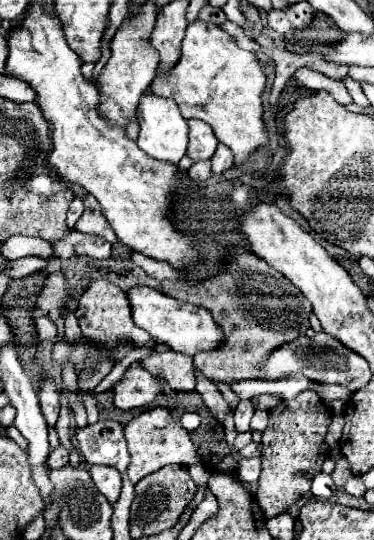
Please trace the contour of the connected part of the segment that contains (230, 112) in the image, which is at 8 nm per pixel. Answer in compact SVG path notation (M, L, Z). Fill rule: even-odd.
M194 21L188 25L184 41L182 41L182 59L176 63L176 67L170 71L170 75L160 75L152 81L152 93L158 97L174 99L184 119L200 119L208 123L214 129L214 135L220 143L224 143L234 153L234 165L240 167L246 163L246 159L260 147L268 145L268 129L262 121L264 105L262 105L262 91L266 87L266 73L262 71L260 61L252 51L240 49L236 41L222 31L214 23L206 21Z

